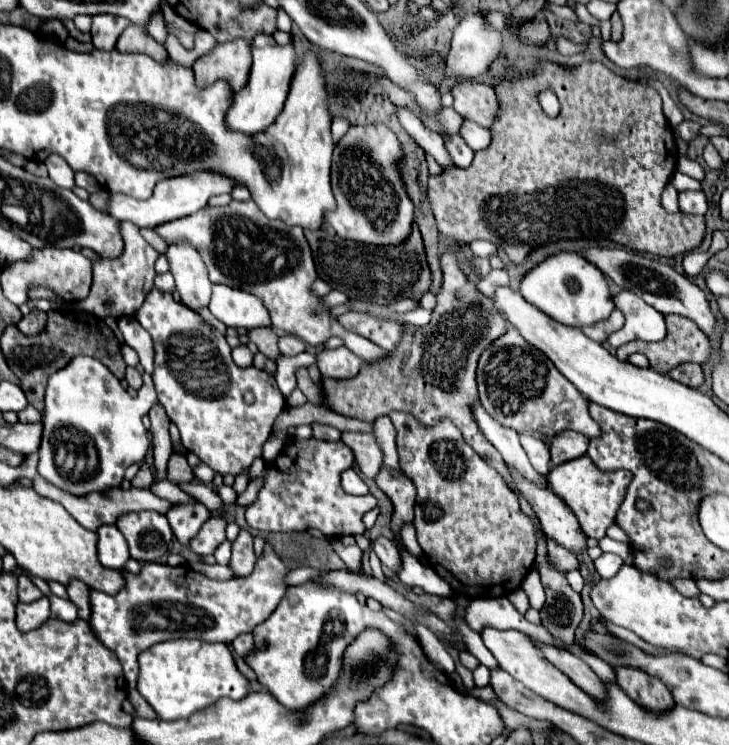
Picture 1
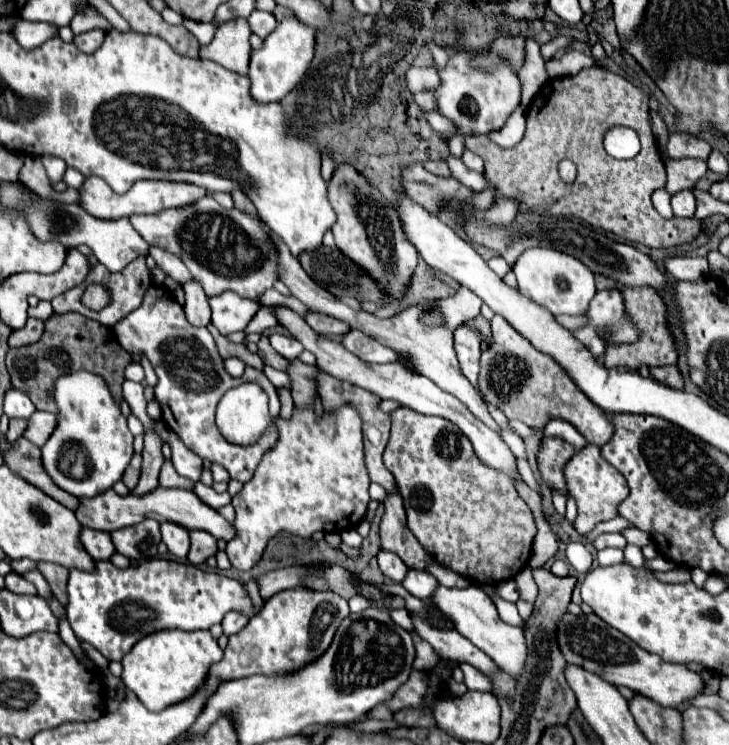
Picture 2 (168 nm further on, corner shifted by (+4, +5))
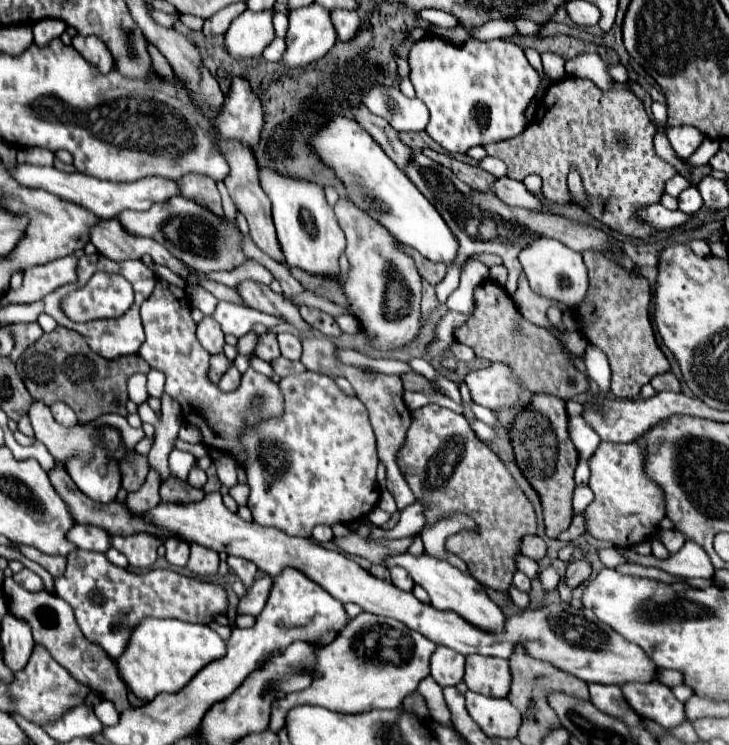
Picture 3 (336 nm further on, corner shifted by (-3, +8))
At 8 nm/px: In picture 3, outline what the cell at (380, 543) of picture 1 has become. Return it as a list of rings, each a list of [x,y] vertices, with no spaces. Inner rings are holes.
[[[392,568],[392,570],[390,570],[390,576],[392,576],[392,584],[394,584],[396,588],[402,588],[404,592],[412,592],[414,580],[410,580],[410,574],[406,574],[406,570],[402,570],[402,568]]]

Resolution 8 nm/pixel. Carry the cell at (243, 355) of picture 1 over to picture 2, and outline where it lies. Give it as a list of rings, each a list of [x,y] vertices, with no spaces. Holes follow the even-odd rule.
[[[237,357],[225,359],[225,367],[227,367],[227,373],[231,373],[235,377],[241,377],[243,371],[245,371],[245,363],[241,359],[237,359]]]

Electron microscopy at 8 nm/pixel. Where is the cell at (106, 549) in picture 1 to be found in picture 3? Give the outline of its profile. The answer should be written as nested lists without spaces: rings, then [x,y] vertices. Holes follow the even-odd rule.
[[[76,524],[66,534],[66,540],[72,542],[76,548],[82,548],[82,550],[106,552],[110,548],[110,536],[108,536],[108,532],[102,532],[102,528],[94,528],[94,526]]]

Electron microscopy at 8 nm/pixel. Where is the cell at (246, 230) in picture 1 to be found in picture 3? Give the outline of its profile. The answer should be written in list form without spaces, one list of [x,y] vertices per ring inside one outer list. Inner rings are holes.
[[[174,196],[162,204],[154,204],[146,212],[124,210],[116,216],[122,228],[132,236],[146,236],[166,246],[178,260],[182,260],[192,270],[212,272],[212,270],[232,270],[240,266],[246,256],[242,252],[242,232],[232,226],[230,220],[218,218],[200,204]]]

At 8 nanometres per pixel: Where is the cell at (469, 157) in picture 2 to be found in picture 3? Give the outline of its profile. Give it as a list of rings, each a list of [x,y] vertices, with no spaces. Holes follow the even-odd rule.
[[[486,156],[486,158],[480,162],[480,166],[486,168],[486,170],[488,170],[490,174],[494,174],[496,178],[506,176],[506,164],[504,164],[502,160],[498,160],[498,158],[490,158],[490,156]]]

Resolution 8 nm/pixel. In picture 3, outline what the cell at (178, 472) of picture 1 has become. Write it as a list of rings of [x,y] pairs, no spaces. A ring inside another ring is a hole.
[[[174,476],[170,480],[166,480],[160,488],[160,498],[162,502],[174,502],[174,504],[188,504],[188,502],[198,502],[204,498],[202,490],[190,488],[190,484],[176,480]]]

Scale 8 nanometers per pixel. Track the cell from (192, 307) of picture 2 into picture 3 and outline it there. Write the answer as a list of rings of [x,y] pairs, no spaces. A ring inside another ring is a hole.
[[[206,316],[206,318],[198,324],[196,336],[198,336],[200,344],[204,346],[204,350],[210,352],[212,356],[224,352],[224,334],[222,334],[222,330],[214,324],[214,320],[212,320],[210,316]]]

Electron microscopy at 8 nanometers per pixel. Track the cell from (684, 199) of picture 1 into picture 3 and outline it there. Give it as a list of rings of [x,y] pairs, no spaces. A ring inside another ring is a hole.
[[[694,186],[686,188],[678,196],[678,210],[682,210],[684,214],[696,214],[700,208],[702,208],[702,198],[698,196],[698,190]]]

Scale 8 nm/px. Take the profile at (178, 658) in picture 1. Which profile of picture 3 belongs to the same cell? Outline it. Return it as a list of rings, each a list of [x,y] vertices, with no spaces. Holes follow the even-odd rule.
[[[144,618],[130,634],[126,652],[118,656],[118,672],[132,694],[152,700],[160,692],[182,690],[206,664],[226,654],[224,640],[204,624],[190,624],[174,618]]]

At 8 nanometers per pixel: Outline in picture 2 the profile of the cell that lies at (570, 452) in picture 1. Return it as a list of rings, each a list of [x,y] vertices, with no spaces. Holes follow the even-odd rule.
[[[543,439],[539,445],[539,471],[549,487],[567,493],[563,467],[575,455],[575,447],[563,439]]]

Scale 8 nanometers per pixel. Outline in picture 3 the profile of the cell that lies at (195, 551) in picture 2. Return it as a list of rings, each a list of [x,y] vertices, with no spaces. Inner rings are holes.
[[[192,544],[190,546],[190,560],[186,564],[186,568],[194,574],[194,576],[214,576],[218,572],[218,552],[210,550],[210,548],[202,548],[200,544]]]

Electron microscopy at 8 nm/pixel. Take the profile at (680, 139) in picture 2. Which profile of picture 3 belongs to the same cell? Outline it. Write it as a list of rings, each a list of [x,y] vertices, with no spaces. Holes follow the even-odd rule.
[[[694,126],[668,128],[666,136],[668,136],[668,142],[672,144],[674,152],[676,152],[682,160],[690,158],[690,156],[696,152],[696,148],[702,144],[702,140],[704,140],[702,132],[698,132]]]

